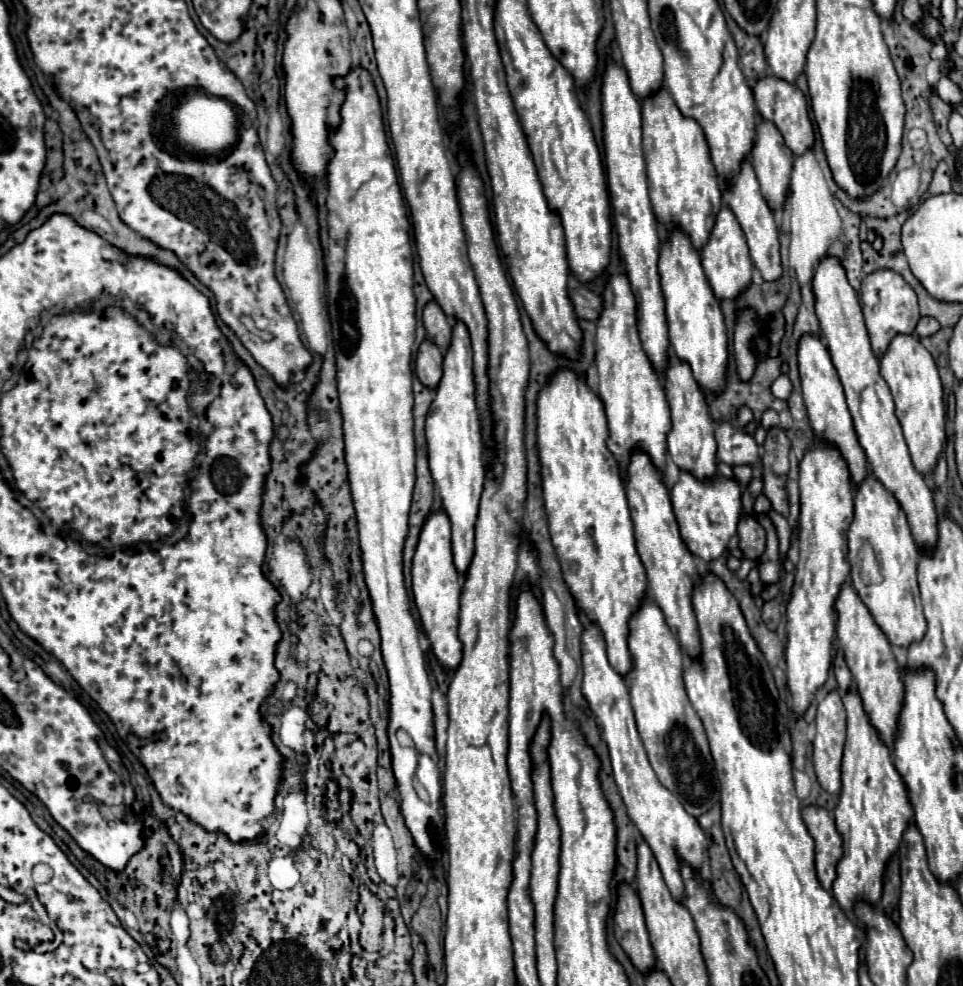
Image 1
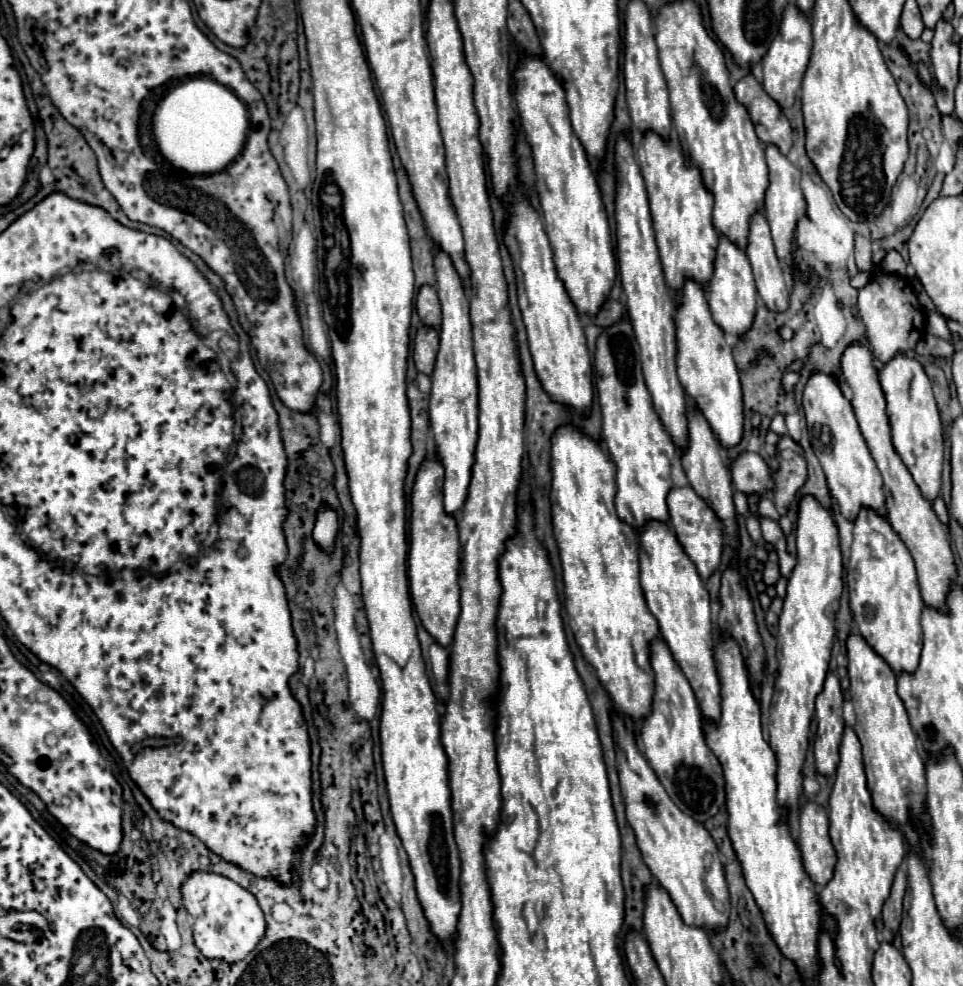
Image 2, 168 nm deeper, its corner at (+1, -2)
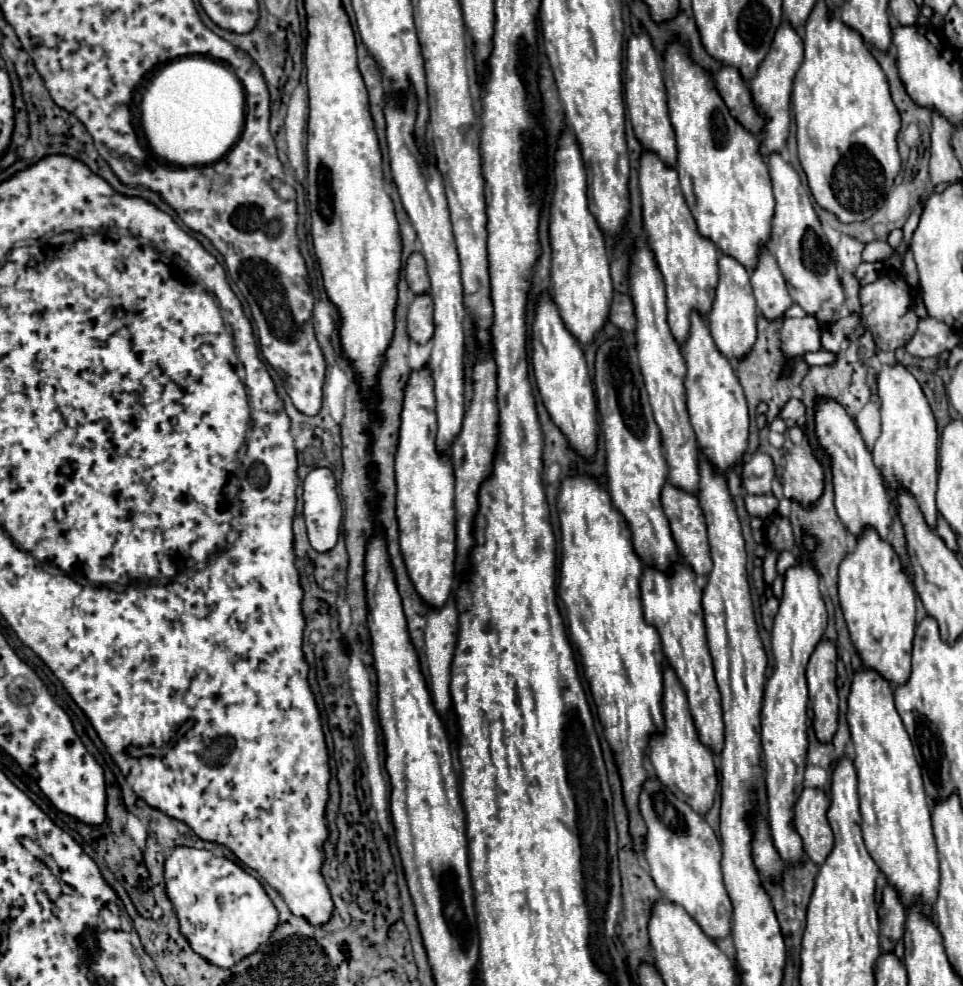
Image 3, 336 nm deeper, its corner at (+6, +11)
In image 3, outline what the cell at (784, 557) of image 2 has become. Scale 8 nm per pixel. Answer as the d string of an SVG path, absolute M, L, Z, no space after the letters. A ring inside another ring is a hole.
M780 552L780 556L778 556L778 572L780 574L784 574L790 566L794 566L798 560L796 560L796 556L792 554L792 552Z

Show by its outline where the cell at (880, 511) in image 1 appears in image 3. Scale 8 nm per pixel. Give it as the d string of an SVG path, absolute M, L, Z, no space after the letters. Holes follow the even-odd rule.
M866 526L856 540L854 552L850 552L838 570L838 594L840 606L852 636L852 642L864 662L864 666L874 668L886 680L904 684L910 676L910 660L912 660L912 638L916 628L916 590L904 570L904 564L890 542L880 538L880 534Z

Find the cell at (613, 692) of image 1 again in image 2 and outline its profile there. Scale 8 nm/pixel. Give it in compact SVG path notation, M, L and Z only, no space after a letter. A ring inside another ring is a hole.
M613 719L615 745L617 745L617 771L621 781L621 793L627 807L627 821L637 837L637 847L645 865L657 883L669 893L681 919L691 927L707 931L723 931L729 921L729 889L719 859L719 849L709 831L683 815L679 807L669 799L667 791L659 783L655 771L651 771L645 757L639 753L633 737L627 733L621 719Z

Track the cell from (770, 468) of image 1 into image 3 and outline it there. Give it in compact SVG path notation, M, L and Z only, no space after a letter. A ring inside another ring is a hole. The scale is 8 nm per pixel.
M788 438L782 446L784 452L784 474L782 474L782 488L788 500L802 502L808 508L824 490L824 470L820 462L814 458L808 440L802 444L792 444Z

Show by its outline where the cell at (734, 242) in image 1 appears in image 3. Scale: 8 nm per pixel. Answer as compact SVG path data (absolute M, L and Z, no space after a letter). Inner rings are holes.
M722 254L718 260L718 286L716 286L716 296L712 310L706 314L708 328L714 336L714 342L718 350L726 358L742 358L750 352L752 344L756 342L756 300L754 292L750 286L750 276L748 270L732 256Z

